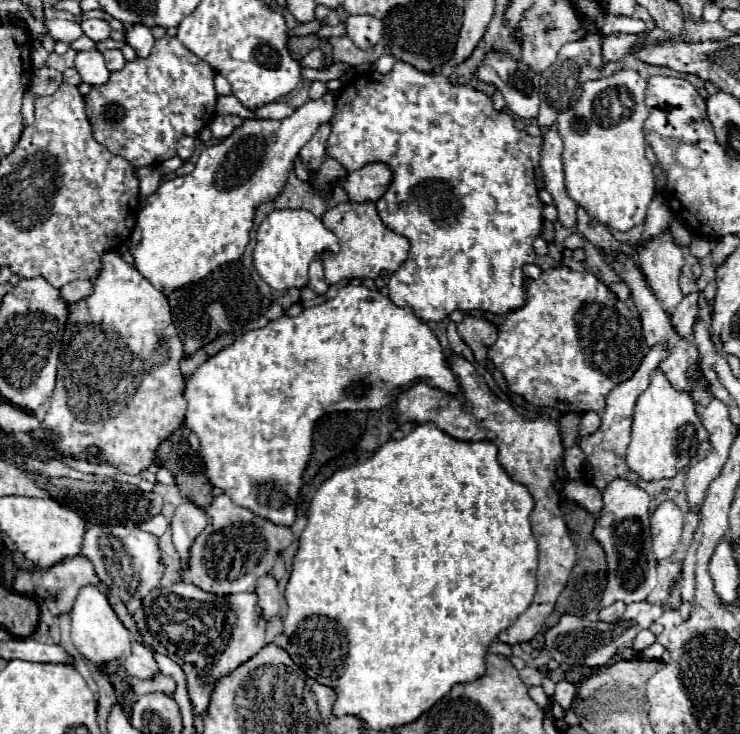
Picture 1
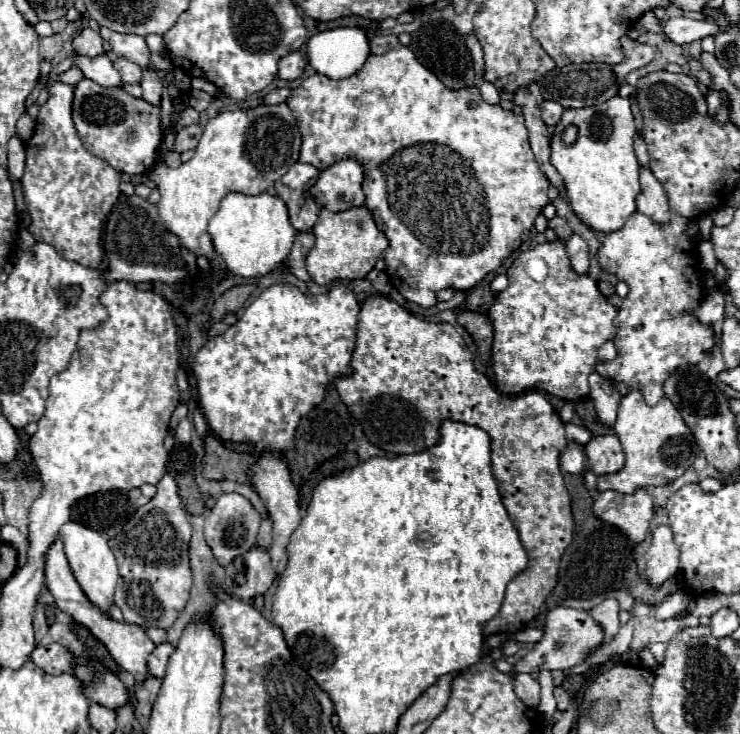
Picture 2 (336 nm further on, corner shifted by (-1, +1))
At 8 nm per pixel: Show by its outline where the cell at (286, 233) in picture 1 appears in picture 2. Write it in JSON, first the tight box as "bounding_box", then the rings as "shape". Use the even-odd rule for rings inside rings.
{"bounding_box":[209,192,295,278],"shape":[[[229,192],[221,200],[219,212],[209,222],[209,236],[213,240],[215,252],[225,260],[227,270],[231,274],[237,274],[241,278],[261,278],[261,276],[273,272],[289,256],[291,246],[293,246],[295,228],[289,222],[287,206],[285,206],[285,202],[281,202],[281,198],[277,198],[269,192],[261,192],[261,194],[255,194],[255,196],[243,194],[243,192]]]}

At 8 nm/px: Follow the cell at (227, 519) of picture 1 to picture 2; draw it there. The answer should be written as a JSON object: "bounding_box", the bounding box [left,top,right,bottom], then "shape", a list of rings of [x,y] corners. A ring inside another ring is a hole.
{"bounding_box":[205,492,261,566],"shape":[[[229,492],[217,500],[209,518],[205,520],[205,538],[207,538],[207,544],[211,546],[215,558],[221,562],[221,566],[227,566],[237,554],[243,554],[245,550],[249,550],[255,544],[259,522],[261,522],[259,512],[253,508],[253,504],[243,494]]]}

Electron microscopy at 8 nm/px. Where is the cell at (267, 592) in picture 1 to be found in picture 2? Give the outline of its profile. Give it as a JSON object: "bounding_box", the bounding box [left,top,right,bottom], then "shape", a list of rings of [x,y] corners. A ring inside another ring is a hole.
{"bounding_box":[257,516,271,548],"shape":[[[265,516],[265,518],[261,518],[261,526],[259,526],[259,536],[257,536],[257,544],[259,546],[265,546],[265,548],[269,548],[269,544],[271,544],[271,518],[269,516]]]}

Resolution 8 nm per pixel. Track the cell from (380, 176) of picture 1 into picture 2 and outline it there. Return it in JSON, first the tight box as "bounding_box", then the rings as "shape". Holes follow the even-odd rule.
{"bounding_box":[309,160,365,212],"shape":[[[339,160],[319,174],[319,180],[309,188],[313,200],[333,212],[349,210],[365,202],[363,190],[363,168],[355,160]]]}

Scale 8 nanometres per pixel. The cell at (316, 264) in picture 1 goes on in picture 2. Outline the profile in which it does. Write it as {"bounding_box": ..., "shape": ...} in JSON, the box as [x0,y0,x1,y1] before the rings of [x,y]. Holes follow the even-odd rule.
{"bounding_box":[275,162,319,230],"shape":[[[295,162],[289,172],[275,182],[277,196],[289,208],[289,222],[295,230],[311,230],[317,222],[319,206],[309,194],[309,186],[317,182],[319,170],[311,164]]]}

